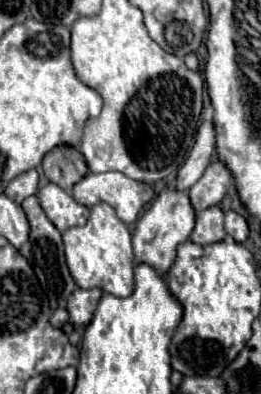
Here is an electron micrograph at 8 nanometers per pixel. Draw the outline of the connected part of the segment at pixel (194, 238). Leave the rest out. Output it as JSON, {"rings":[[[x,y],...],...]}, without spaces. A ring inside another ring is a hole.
{"rings":[[[219,206],[205,208],[203,212],[197,214],[197,224],[189,238],[195,244],[213,244],[213,242],[219,242],[225,238],[223,212],[219,210]]]}

